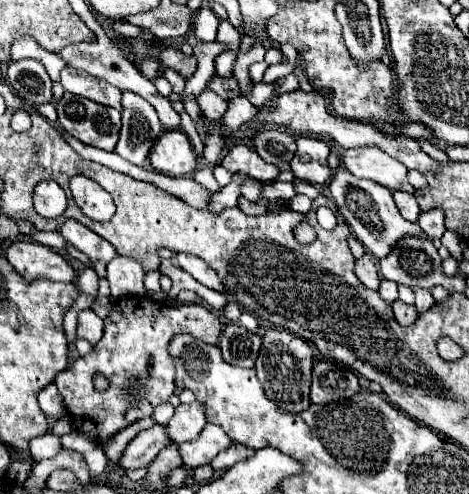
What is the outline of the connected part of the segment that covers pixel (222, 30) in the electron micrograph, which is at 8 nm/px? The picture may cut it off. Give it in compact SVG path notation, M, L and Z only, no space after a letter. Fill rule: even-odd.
M221 20L219 24L219 32L217 32L217 40L223 42L223 44L229 44L229 50L235 50L241 42L241 36L239 32L231 26L229 20Z

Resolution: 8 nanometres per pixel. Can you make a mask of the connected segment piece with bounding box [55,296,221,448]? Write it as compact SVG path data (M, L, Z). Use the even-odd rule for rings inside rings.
M147 296L121 298L121 300L115 302L109 318L105 320L105 334L93 346L93 350L87 356L77 358L71 364L71 368L57 374L55 384L57 384L57 388L59 388L59 392L65 400L65 406L67 406L73 422L75 422L76 428L83 432L91 442L95 442L97 446L103 448L125 426L133 424L139 418L151 416L155 406L159 406L163 402L169 402L169 398L175 394L175 366L173 366L173 360L167 352L167 346L169 346L169 340L179 332L193 334L195 338L201 338L207 344L217 344L219 334L221 334L221 322L215 314L211 314L205 306L199 306L199 304L193 304L193 306L165 306L165 304L155 302ZM95 374L107 376L107 382L109 382L107 390L101 392L101 390L95 388L95 384L93 384ZM137 394L143 400L135 400Z

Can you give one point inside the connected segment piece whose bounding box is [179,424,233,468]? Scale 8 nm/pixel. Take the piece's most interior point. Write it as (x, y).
(212, 440)

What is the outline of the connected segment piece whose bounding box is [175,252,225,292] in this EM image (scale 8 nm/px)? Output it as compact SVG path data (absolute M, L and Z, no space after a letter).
M175 254L175 262L185 270L189 272L197 282L201 282L203 286L211 288L211 290L217 290L217 292L225 292L225 286L221 284L221 280L217 278L217 274L197 256L191 256L191 254Z

